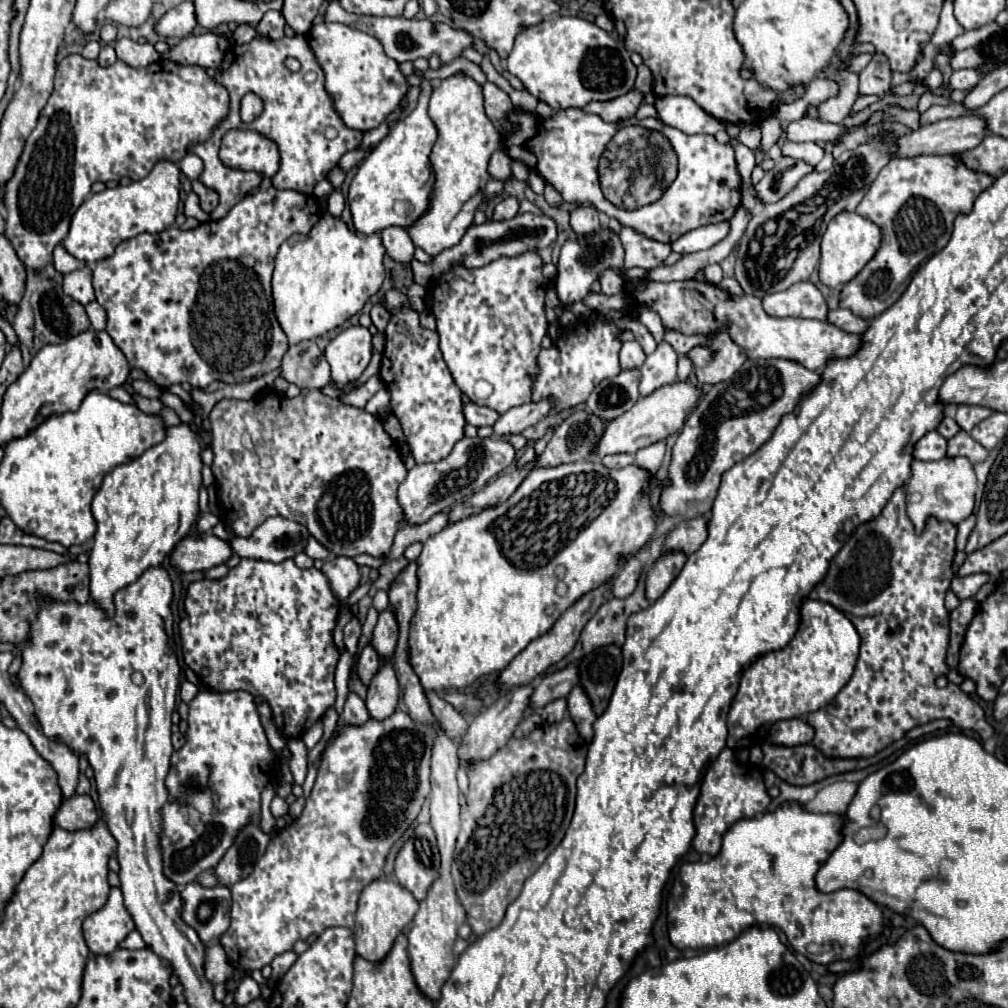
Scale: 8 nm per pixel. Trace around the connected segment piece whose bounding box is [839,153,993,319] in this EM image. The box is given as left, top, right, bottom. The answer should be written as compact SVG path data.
M959 153L893 157L879 171L869 193L857 207L859 215L871 219L883 231L881 247L859 275L843 287L839 305L865 319L875 319L887 311L901 297L919 265L949 243L955 217L969 213L973 197L991 183L991 175L969 169Z

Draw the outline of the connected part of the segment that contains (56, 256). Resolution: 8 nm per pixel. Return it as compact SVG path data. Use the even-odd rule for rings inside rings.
M57 245L53 249L53 265L61 273L71 273L71 271L77 271L83 267L83 263L79 259L75 259L73 255L69 255L67 251L63 251L61 245Z

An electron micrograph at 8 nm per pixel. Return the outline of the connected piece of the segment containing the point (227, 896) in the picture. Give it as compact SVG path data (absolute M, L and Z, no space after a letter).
M191 881L181 889L183 897L183 921L197 929L203 943L219 939L229 927L231 891L223 883L205 887L199 881Z

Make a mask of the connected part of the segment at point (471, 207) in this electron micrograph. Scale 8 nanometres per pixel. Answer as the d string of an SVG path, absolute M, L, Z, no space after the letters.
M455 75L435 85L429 99L429 117L439 131L433 153L429 155L435 171L435 185L429 209L407 231L415 247L429 255L439 255L455 247L473 225L473 215L483 203L483 189L489 181L487 163L491 153L503 147L503 135L497 133L483 111L481 85L465 75Z

